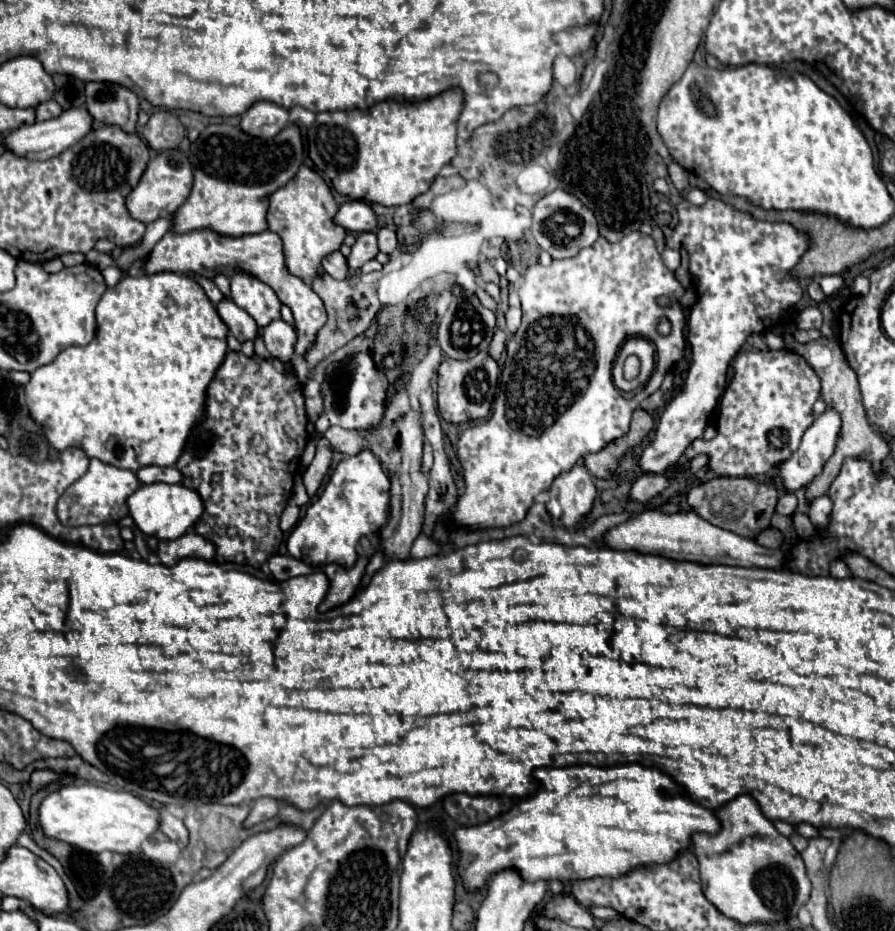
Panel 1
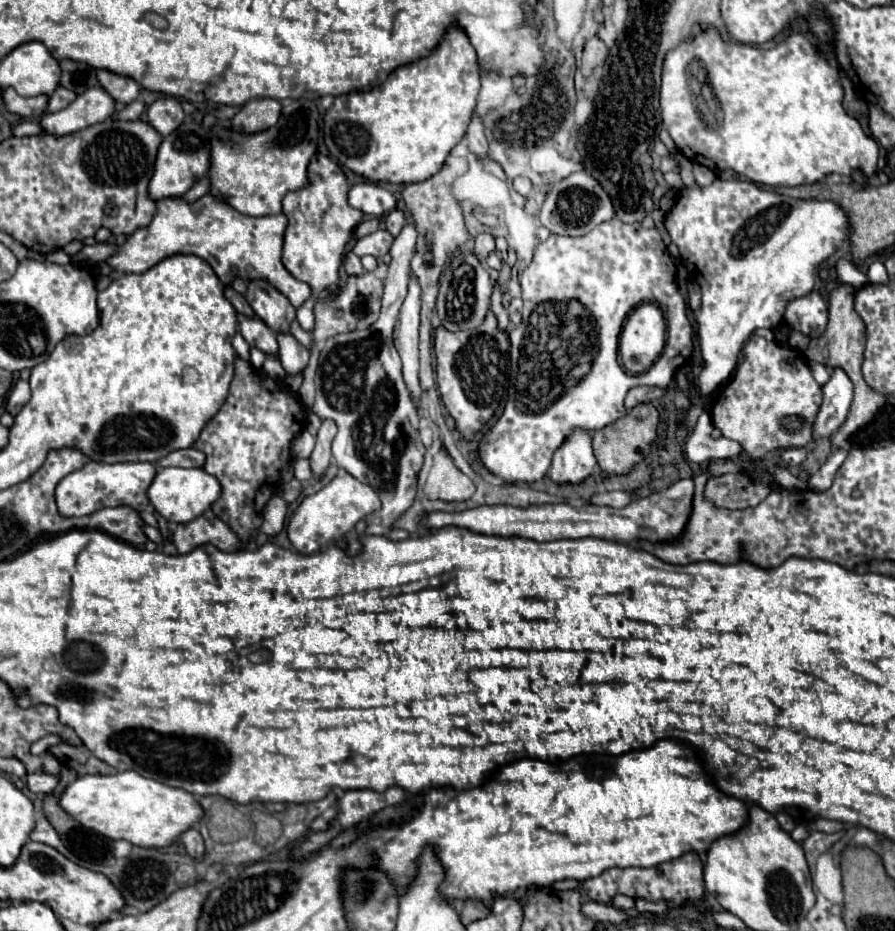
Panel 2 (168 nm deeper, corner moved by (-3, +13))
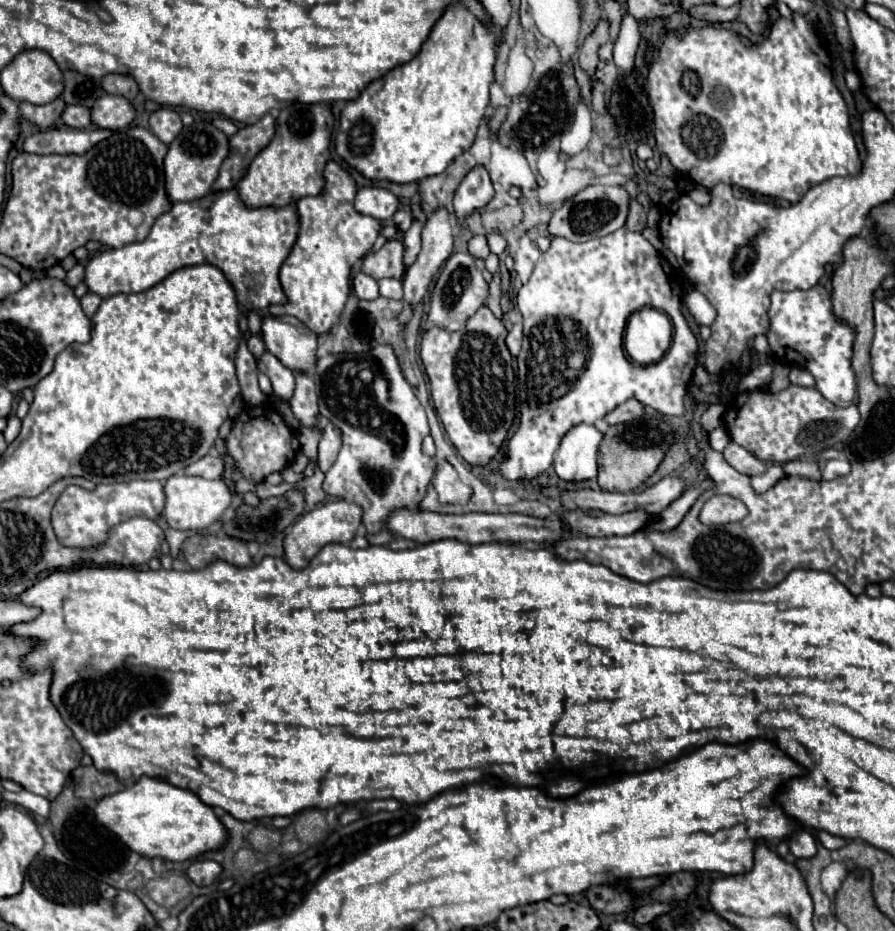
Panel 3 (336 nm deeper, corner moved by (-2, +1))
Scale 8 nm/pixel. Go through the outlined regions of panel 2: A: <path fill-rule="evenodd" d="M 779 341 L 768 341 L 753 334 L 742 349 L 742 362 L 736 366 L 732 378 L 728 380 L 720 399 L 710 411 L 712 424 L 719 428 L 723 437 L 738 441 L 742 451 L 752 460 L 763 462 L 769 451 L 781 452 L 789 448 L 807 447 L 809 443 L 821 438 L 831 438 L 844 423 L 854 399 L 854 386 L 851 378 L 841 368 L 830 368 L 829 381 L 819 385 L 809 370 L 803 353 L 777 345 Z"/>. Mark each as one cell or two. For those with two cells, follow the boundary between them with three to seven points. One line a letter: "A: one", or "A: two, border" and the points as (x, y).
A: two, border (822, 386), (822, 400), (812, 426), (812, 436), (814, 439)

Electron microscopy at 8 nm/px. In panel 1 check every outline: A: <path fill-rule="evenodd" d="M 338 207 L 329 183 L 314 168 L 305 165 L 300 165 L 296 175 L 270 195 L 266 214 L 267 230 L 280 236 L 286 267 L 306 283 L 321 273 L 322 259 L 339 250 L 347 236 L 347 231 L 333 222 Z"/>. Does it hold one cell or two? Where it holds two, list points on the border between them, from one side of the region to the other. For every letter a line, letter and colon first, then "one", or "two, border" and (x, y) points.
A: one

